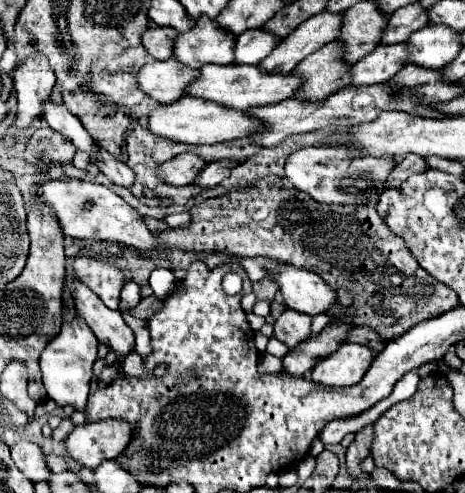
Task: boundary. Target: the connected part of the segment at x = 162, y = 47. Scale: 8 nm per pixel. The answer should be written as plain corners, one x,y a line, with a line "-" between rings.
150,26
142,36
142,44
148,50
148,54
154,56
156,60
168,60
174,56
170,50
170,46
174,44
174,38
178,38
178,32
174,28

